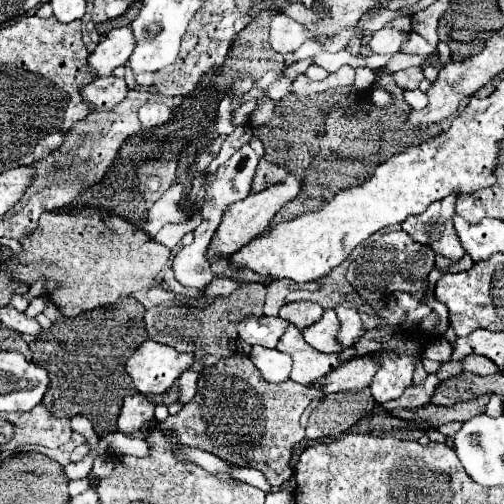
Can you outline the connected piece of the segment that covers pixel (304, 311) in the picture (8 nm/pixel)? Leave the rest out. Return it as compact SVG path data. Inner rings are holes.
M289 302L281 308L279 316L287 322L291 322L293 326L297 326L299 330L303 330L305 326L311 326L311 322L319 320L323 314L323 308L317 302Z

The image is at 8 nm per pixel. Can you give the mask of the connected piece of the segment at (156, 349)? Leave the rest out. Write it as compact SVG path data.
M145 340L129 358L129 376L141 394L163 394L193 364L193 354L179 354L175 348Z

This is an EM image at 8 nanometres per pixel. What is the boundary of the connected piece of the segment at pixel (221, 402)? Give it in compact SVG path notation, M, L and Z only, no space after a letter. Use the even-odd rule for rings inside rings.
M233 354L201 372L199 390L195 398L191 398L191 402L187 402L179 414L169 416L165 422L161 422L161 428L163 430L171 428L175 436L181 440L181 444L211 452L225 460L227 464L257 468L259 472L265 474L271 486L281 486L285 480L293 476L291 450L297 442L305 438L305 430L299 424L299 416L313 398L323 398L323 394L319 394L319 390L311 390L309 386L295 384L291 380L285 380L281 384L265 382L257 366L251 362L251 358Z

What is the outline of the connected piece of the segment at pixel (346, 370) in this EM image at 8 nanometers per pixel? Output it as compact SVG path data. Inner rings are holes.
M361 356L357 360L343 362L331 374L327 374L323 378L317 378L311 386L323 390L323 394L361 390L361 388L369 386L375 370L377 370L377 362L371 360L369 356Z

